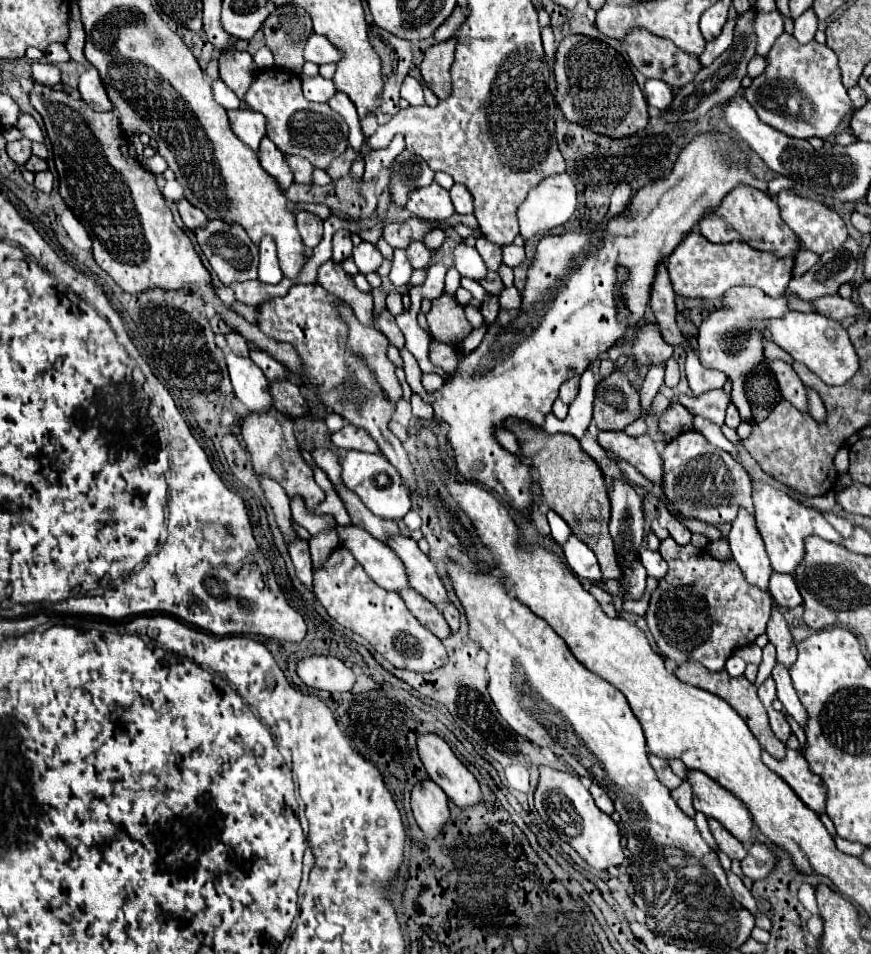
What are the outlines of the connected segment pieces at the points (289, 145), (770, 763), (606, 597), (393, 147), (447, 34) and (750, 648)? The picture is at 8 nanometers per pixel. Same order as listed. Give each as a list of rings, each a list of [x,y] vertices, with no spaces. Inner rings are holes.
[[[270,68],[260,72],[250,84],[246,96],[246,108],[260,112],[268,120],[268,138],[278,146],[282,154],[302,156],[312,162],[314,168],[326,170],[330,162],[348,148],[348,126],[330,110],[328,104],[316,104],[304,98],[300,78],[288,70]]]
[[[788,748],[784,758],[774,758],[766,750],[762,750],[762,762],[790,786],[808,808],[812,808],[818,814],[824,812],[826,788],[822,780],[810,772],[800,752]]]
[[[592,584],[590,586],[590,590],[588,590],[596,600],[598,600],[598,604],[602,606],[602,610],[610,616],[610,618],[614,618],[614,616],[618,616],[616,614],[616,610],[614,610],[614,606],[612,606],[612,596],[608,594],[608,592],[604,592],[600,586],[596,586],[596,584]]]
[[[396,134],[388,148],[374,150],[372,154],[368,154],[368,158],[364,158],[364,162],[366,162],[364,180],[366,180],[366,182],[372,182],[384,168],[388,168],[388,166],[394,162],[394,158],[396,158],[404,148],[406,148],[406,146],[404,146],[402,134]]]
[[[454,10],[452,16],[450,16],[442,26],[436,28],[436,32],[434,32],[434,40],[436,40],[436,42],[446,42],[446,40],[454,38],[456,32],[458,32],[458,28],[460,28],[460,24],[464,22],[464,18],[466,18],[466,16],[464,16],[462,12]]]
[[[756,644],[742,646],[742,648],[738,648],[734,654],[740,656],[740,658],[742,658],[744,662],[748,662],[748,664],[756,664],[756,666],[760,666],[760,662],[762,662],[762,648],[758,648]]]

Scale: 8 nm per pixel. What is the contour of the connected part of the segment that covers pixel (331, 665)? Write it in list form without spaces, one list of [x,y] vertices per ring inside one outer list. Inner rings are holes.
[[[310,656],[298,662],[300,680],[314,690],[326,690],[330,694],[350,692],[356,676],[338,658],[332,656]]]

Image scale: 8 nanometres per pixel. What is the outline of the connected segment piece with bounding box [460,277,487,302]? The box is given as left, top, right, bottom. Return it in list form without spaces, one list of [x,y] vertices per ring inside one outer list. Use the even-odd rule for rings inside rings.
[[[462,277],[460,285],[470,291],[473,298],[476,298],[480,302],[483,302],[487,292],[476,281],[468,277]]]

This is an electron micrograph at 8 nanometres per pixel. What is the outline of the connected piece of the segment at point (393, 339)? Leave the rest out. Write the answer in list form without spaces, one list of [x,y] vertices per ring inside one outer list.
[[[386,308],[380,314],[374,316],[374,326],[390,340],[390,344],[394,344],[396,348],[404,348],[404,336],[402,336],[402,332],[396,326],[394,316]]]

